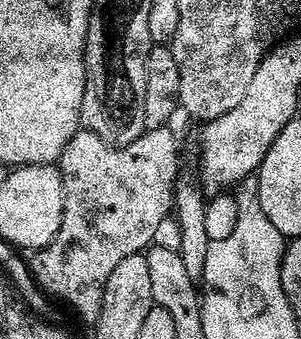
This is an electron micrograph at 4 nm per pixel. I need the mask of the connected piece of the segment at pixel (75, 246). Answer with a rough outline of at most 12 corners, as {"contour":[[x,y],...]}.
{"contour":[[81,128],[64,215],[30,257],[49,298],[100,320],[114,267],[169,220],[171,128],[125,149]]}

